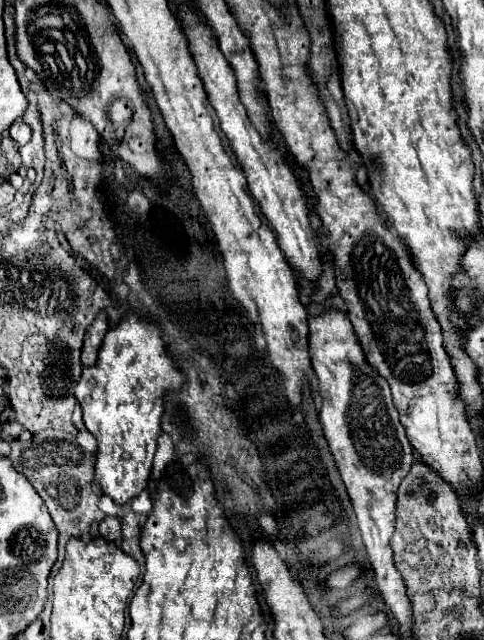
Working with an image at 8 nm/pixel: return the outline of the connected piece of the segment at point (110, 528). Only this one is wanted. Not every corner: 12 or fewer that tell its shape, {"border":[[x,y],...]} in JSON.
{"border":[[106,516],[99,524],[105,540],[114,541],[120,535],[121,522]]}

